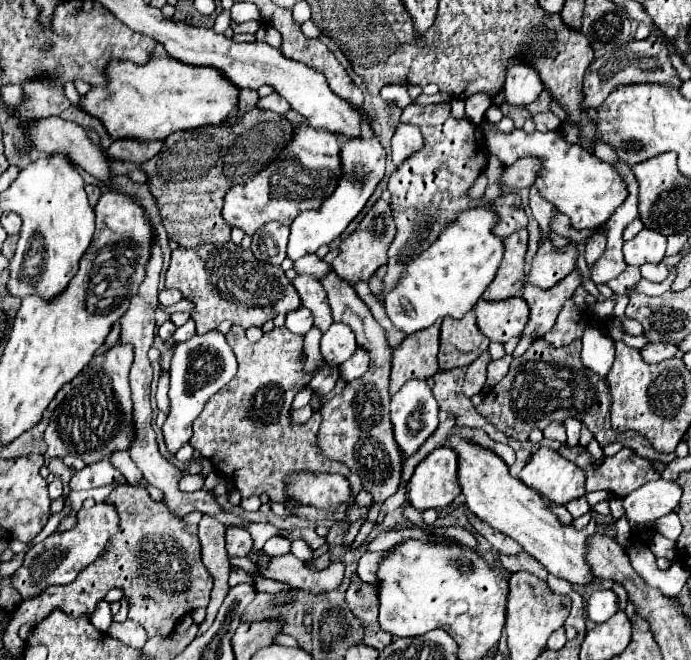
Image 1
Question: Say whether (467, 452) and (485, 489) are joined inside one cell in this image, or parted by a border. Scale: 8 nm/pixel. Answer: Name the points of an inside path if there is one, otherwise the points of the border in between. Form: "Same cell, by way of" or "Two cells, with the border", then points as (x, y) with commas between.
Same cell, by way of (492, 477)

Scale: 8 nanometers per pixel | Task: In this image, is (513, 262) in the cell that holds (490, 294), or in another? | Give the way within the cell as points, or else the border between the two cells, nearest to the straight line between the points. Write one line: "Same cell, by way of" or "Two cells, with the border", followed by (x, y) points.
Same cell, by way of (509, 281)

